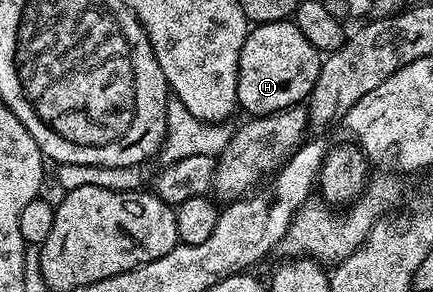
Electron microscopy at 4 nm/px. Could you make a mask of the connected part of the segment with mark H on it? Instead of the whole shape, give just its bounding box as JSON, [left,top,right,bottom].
[237,21,322,117]

